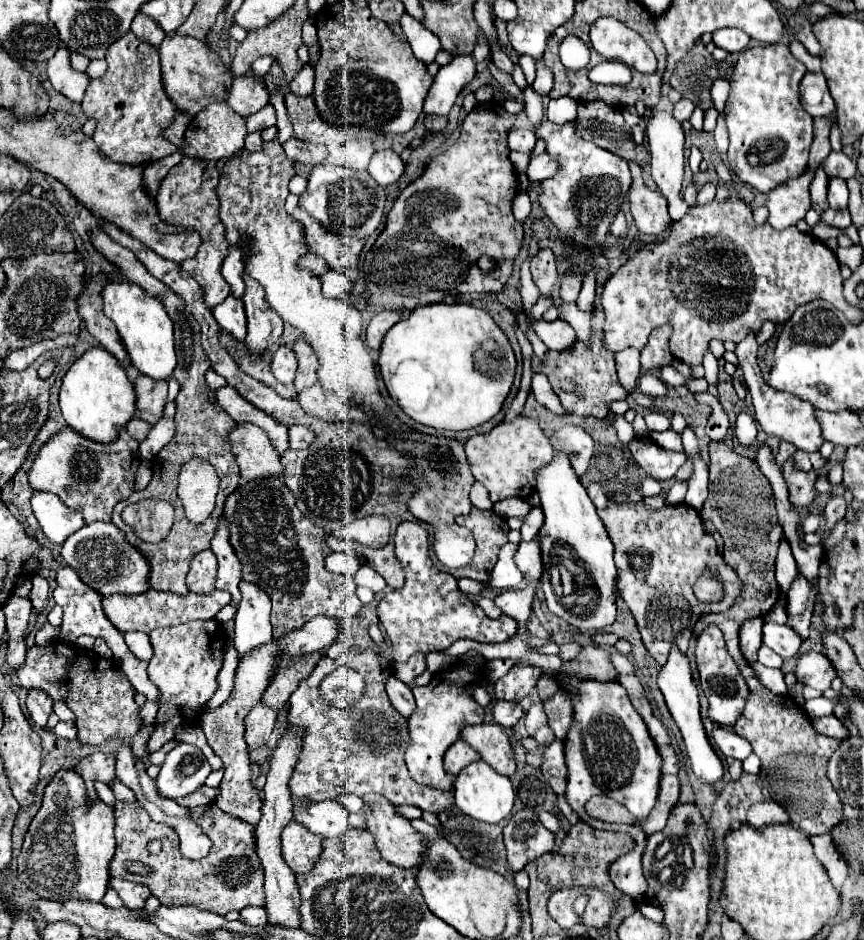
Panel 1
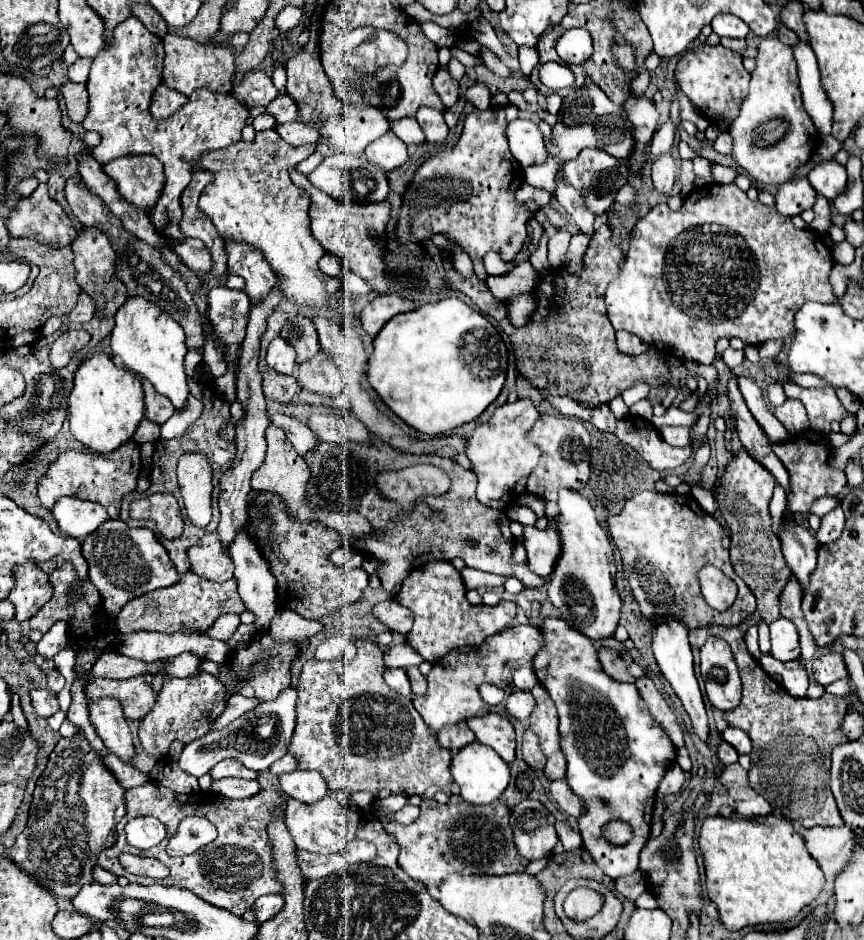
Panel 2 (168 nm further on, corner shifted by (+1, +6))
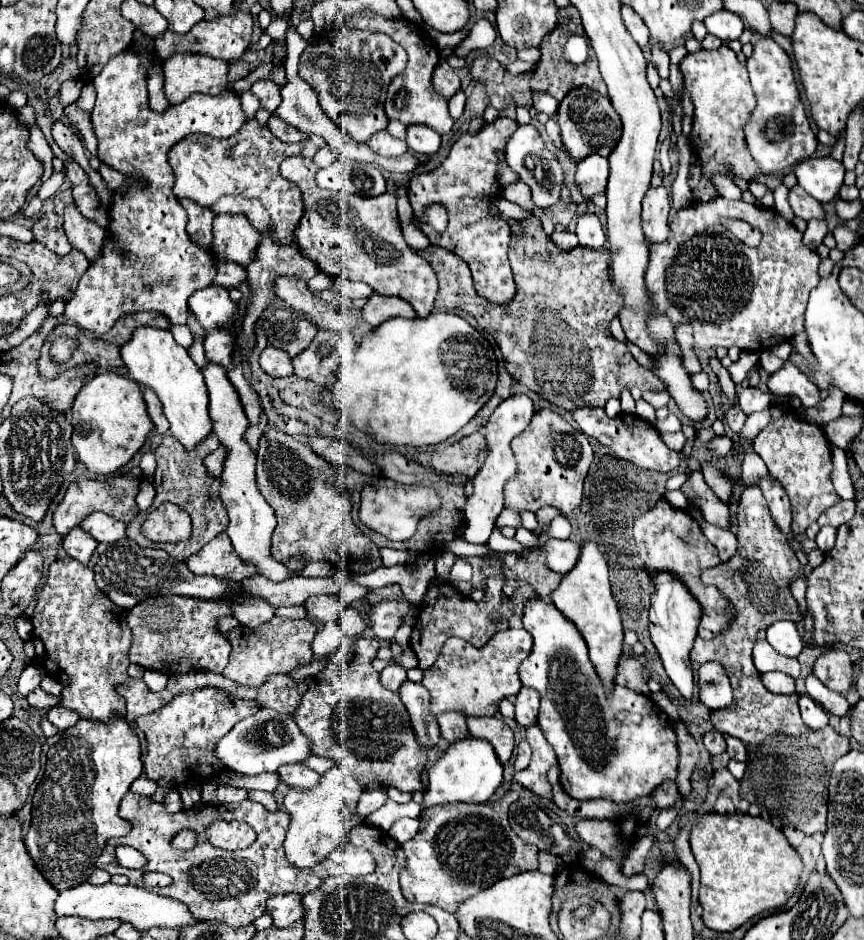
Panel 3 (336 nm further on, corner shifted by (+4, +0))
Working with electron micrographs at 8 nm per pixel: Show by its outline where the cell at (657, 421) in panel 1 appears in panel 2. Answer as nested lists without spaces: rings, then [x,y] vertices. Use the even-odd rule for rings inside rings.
[[[642,399],[636,404],[629,407],[629,412],[632,415],[642,417],[651,421],[653,417],[653,408],[648,399]]]

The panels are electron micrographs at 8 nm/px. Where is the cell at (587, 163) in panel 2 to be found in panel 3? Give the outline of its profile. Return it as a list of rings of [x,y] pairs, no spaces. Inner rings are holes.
[[[594,153],[594,155],[588,155],[584,161],[580,161],[576,167],[576,183],[582,195],[590,199],[596,193],[604,193],[608,183],[608,173],[610,173],[610,167],[606,157],[600,157]]]

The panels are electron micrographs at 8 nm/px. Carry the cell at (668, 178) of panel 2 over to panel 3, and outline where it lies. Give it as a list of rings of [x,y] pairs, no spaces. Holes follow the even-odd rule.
[[[664,187],[648,189],[642,203],[642,231],[648,243],[662,243],[668,239],[668,209],[668,191]]]

